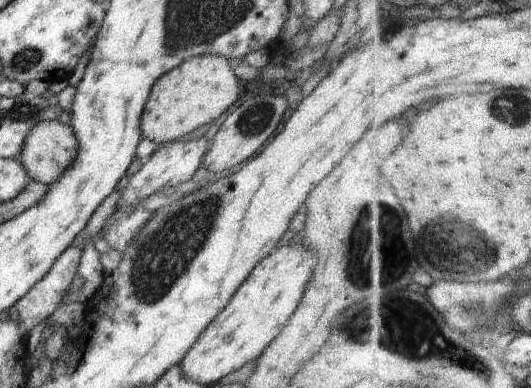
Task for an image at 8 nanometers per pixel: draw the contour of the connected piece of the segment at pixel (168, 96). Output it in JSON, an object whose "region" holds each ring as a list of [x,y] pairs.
{"region":[[[199,56],[186,60],[156,79],[141,116],[141,133],[159,144],[171,143],[177,138],[210,124],[229,112],[238,100],[239,82],[224,56]]]}

